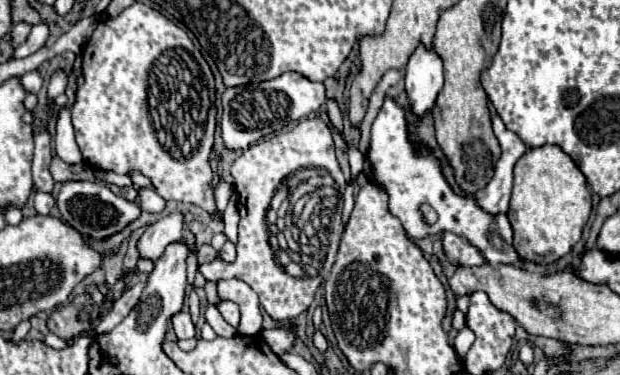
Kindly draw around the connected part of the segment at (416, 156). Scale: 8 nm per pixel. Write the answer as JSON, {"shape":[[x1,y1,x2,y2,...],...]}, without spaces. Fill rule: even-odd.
{"shape":[[385,97,381,111,379,111,377,119,373,121,371,145,369,145,367,157,373,165,375,183,381,185,389,193,391,215,401,219,409,239,417,241,427,235,451,231,455,235,465,237,471,245,479,247,489,265,497,265,497,263,515,265,515,267,525,265,525,259,521,259,521,255,517,255,517,251,513,247,513,227,511,227,507,215,489,215,489,213,481,211,473,199,455,195,453,189,443,179,441,165,431,155,431,151,417,149,417,145,413,145,409,141,403,109,389,97],[425,203,435,207,435,211,437,211,437,221,433,225,429,225,421,215,421,205,425,205]]}

